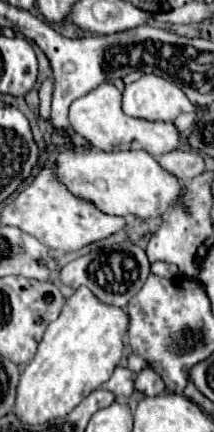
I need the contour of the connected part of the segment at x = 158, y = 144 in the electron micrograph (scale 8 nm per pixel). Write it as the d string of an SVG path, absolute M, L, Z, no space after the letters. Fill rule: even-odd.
M101 83L87 95L79 97L79 101L73 101L73 105L69 107L69 123L77 135L103 151L141 149L157 157L177 149L179 145L179 133L173 123L153 123L125 115L121 111L121 91L113 83Z

